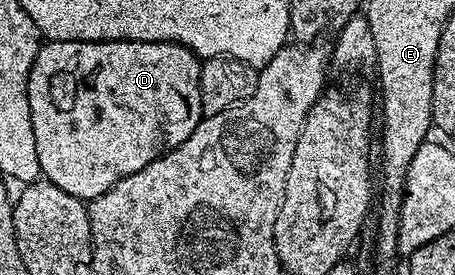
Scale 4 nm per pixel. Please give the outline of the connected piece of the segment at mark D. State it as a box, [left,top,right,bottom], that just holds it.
[28,40,204,201]

